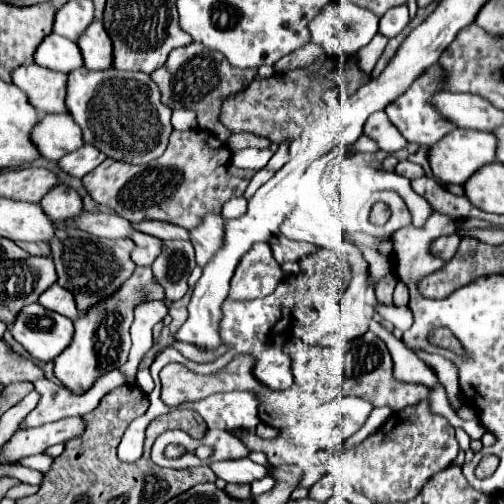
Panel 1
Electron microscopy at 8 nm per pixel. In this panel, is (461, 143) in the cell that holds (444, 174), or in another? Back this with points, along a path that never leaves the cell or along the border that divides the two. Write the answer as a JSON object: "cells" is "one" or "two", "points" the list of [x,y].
{"cells":"one","points":[[453,159]]}

